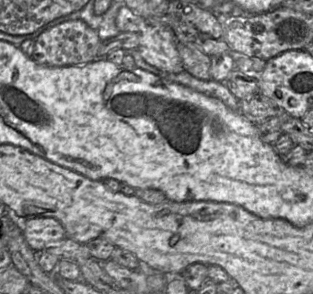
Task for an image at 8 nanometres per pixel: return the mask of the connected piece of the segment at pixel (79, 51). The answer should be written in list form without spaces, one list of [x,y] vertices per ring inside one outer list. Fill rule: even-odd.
[[[68,20],[41,33],[35,39],[32,60],[41,66],[81,66],[99,60],[97,31],[83,20]]]

